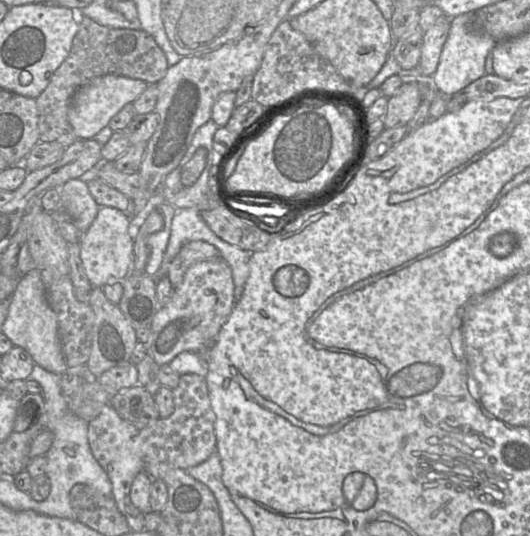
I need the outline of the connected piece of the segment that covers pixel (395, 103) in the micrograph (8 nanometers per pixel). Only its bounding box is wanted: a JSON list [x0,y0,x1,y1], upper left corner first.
[381,80,422,128]

